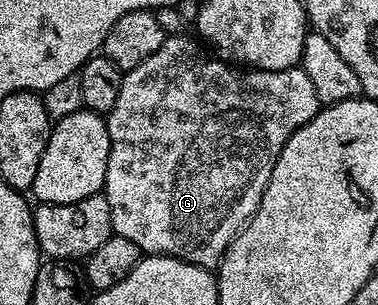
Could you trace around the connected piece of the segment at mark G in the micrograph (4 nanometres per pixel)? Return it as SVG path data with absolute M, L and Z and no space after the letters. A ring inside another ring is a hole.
M186 35L168 36L167 41L161 46L161 50L157 50L153 54L149 54L149 58L145 58L145 62L141 62L141 66L126 69L123 81L121 82L121 94L117 98L117 106L113 106L111 112L106 113L105 119L107 129L109 130L109 166L105 170L105 182L103 183L102 195L107 197L109 202L109 214L111 215L112 233L121 238L129 238L129 242L133 242L133 246L139 248L140 253L150 254L153 256L172 256L178 260L184 260L190 264L200 264L201 267L211 270L222 260L225 250L231 245L231 240L239 233L240 228L246 224L247 219L257 210L257 206L261 202L261 198L265 194L265 186L269 182L269 178L273 174L273 166L277 162L277 158L281 154L281 150L285 146L285 142L289 142L289 138L301 126L305 126L315 117L315 113L319 111L321 105L317 98L317 90L313 90L313 82L309 82L309 74L303 72L302 67L286 68L285 70L261 70L260 68L247 68L236 66L234 63L228 62L218 55L212 54L210 51L202 52L197 45L191 40L186 40Z

